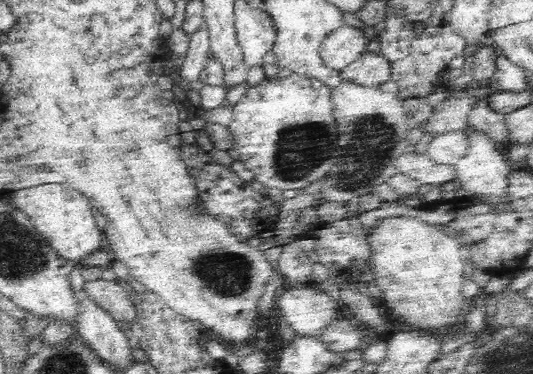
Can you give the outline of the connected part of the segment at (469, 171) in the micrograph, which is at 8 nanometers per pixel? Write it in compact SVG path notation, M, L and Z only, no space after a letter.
M469 126L464 130L466 139L468 140L467 150L463 152L463 156L455 164L439 164L439 166L453 166L455 174L457 174L457 183L469 195L481 195L481 202L490 202L494 208L507 208L509 203L506 196L506 190L508 187L509 173L515 168L515 165L511 163L506 157L506 148L499 141L491 139L487 133L481 131L481 129L475 129Z

